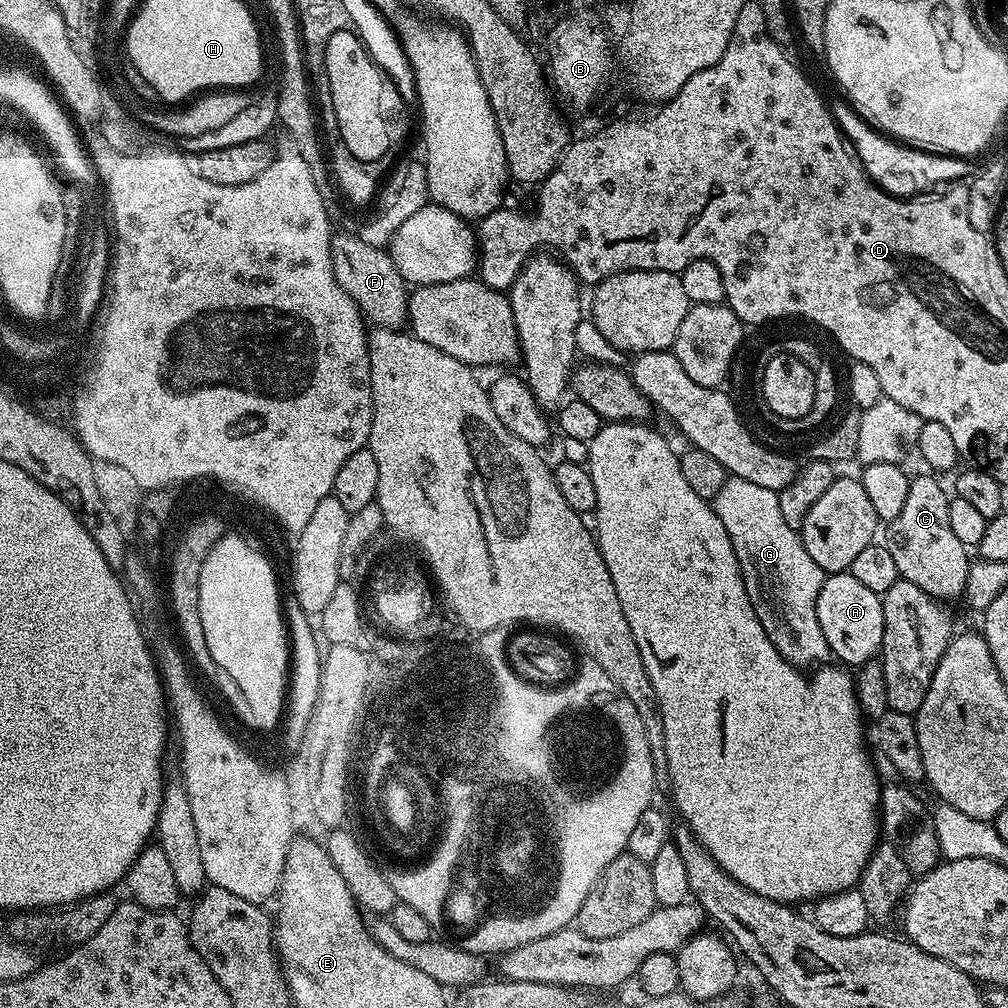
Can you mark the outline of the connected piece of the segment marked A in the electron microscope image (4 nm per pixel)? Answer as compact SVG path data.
M851 571L833 572L825 575L822 590L818 590L818 626L822 626L822 634L828 643L829 653L837 656L839 663L844 666L859 666L868 660L877 659L881 655L880 647L884 641L884 619L882 618L881 593L862 586Z

